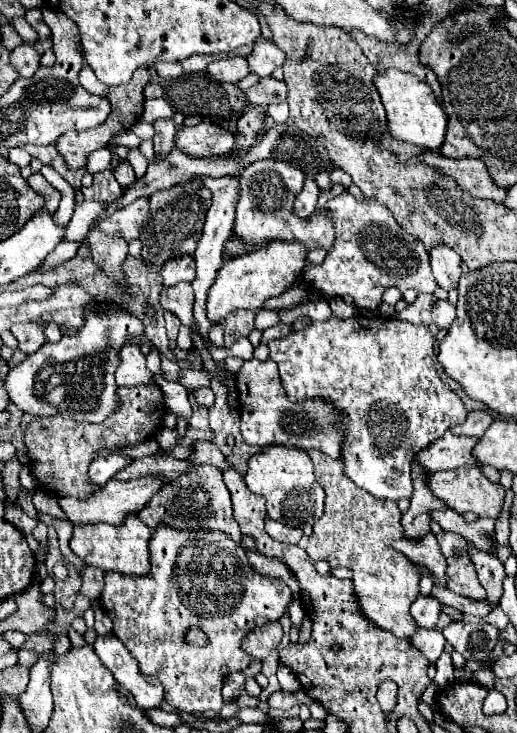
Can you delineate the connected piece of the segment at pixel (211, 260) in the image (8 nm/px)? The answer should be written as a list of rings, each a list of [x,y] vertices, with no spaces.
[[[228,175],[228,177],[198,177],[202,181],[202,185],[206,185],[212,191],[212,205],[208,209],[206,215],[206,223],[204,223],[204,233],[202,239],[196,247],[194,259],[196,259],[196,281],[192,283],[194,293],[196,293],[196,305],[194,305],[194,321],[200,327],[200,333],[206,337],[208,335],[208,319],[204,317],[204,297],[208,293],[208,285],[212,285],[212,277],[216,277],[216,269],[220,269],[220,259],[222,259],[222,249],[224,243],[228,241],[228,237],[232,235],[232,227],[236,221],[236,203],[240,197],[240,179],[236,175]]]

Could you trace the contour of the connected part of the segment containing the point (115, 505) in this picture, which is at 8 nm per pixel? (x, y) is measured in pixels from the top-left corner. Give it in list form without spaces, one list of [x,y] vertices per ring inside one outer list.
[[[148,475],[142,479],[134,481],[114,481],[106,483],[98,493],[92,493],[88,499],[74,499],[74,497],[64,497],[60,499],[60,507],[64,515],[72,521],[72,525],[90,525],[90,523],[110,523],[110,525],[122,525],[126,515],[138,513],[148,499],[152,499],[152,493],[156,493],[162,487],[162,477],[158,475]]]

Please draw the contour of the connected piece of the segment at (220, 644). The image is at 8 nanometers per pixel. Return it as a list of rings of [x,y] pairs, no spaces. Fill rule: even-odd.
[[[168,525],[156,529],[150,539],[152,571],[144,577],[128,577],[122,573],[106,573],[106,585],[100,595],[102,609],[114,621],[114,635],[130,649],[140,661],[140,669],[146,675],[154,675],[164,685],[164,701],[184,713],[216,711],[222,709],[222,683],[224,677],[234,671],[244,671],[250,663],[248,653],[240,649],[240,641],[252,629],[278,621],[288,603],[292,591],[280,579],[268,579],[258,575],[246,557],[246,551],[230,537],[216,531],[176,531]],[[190,625],[198,625],[210,639],[206,647],[194,647],[184,641],[184,633]]]

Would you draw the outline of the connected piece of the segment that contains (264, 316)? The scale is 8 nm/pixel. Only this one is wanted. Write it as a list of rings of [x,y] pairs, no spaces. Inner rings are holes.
[[[264,309],[264,311],[258,311],[254,323],[256,323],[256,329],[258,329],[258,331],[264,331],[266,327],[278,325],[278,323],[280,323],[278,311],[276,311],[276,309],[272,309],[272,311],[266,311],[266,309]]]

